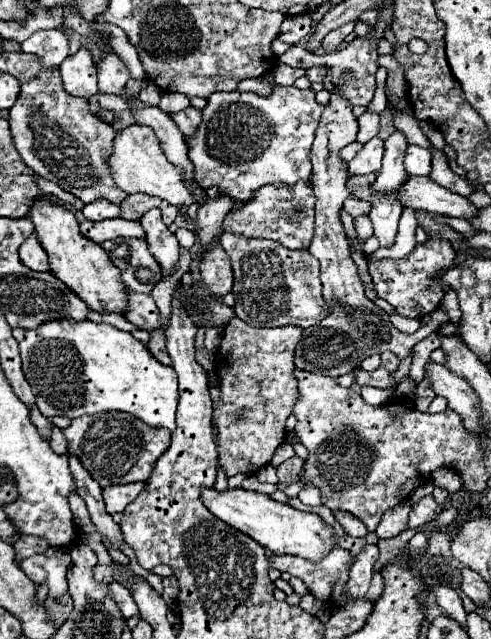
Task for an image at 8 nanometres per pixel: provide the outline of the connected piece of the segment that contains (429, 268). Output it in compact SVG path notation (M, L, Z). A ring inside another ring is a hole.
M429 238L425 244L417 244L415 250L405 258L399 258L399 260L383 258L377 262L369 262L369 274L373 278L379 298L387 300L399 314L407 318L417 318L419 314L429 314L439 306L443 290L441 290L441 284L435 282L435 274L449 268L453 264L453 258L455 258L455 250L447 240ZM417 306L421 308L419 314L415 312Z

